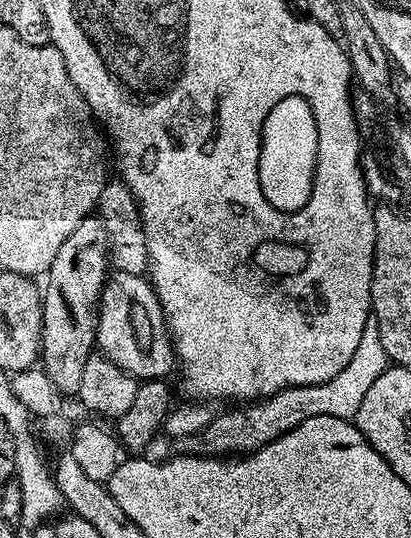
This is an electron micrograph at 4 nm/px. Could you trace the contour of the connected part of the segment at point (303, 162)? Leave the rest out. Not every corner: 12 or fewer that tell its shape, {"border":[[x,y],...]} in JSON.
{"border":[[278,101],[263,123],[266,191],[299,196],[316,172],[309,102]]}

